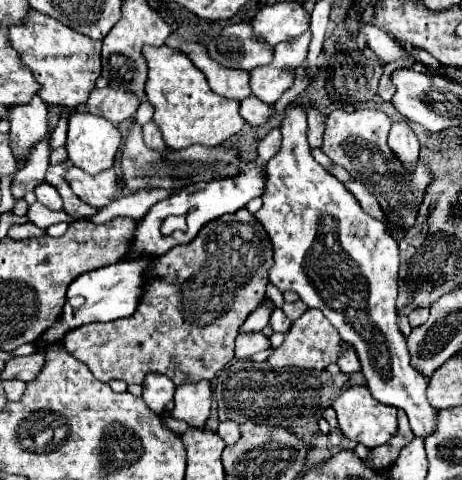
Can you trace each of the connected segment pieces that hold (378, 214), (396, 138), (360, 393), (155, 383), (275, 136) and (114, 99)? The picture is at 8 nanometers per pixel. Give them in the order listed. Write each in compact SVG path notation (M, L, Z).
M350 180L350 182L344 182L344 186L350 190L350 194L354 194L354 198L360 202L360 206L362 206L372 218L378 218L380 222L384 222L384 224L388 226L388 222L386 222L386 218L384 218L384 212L380 210L376 198L364 188L364 184L360 184L360 182L356 182L356 180Z
M398 120L392 124L388 144L390 144L390 150L398 156L398 160L406 166L406 170L412 170L416 166L420 144L408 120Z
M352 386L346 392L342 392L336 402L332 404L332 408L338 414L338 422L340 422L340 430L344 436L348 436L350 440L364 444L368 448L376 448L386 444L398 430L398 422L396 422L396 408L386 406L382 402L376 402L370 394L370 390L366 386Z
M148 374L142 386L144 386L142 398L148 404L148 408L152 408L156 414L162 414L166 404L174 398L176 386L172 384L172 380L162 374Z
M272 128L258 144L258 162L266 164L280 150L280 128Z
M102 88L94 90L86 102L86 112L102 116L110 120L112 124L120 124L126 118L132 118L138 110L142 98L136 98L136 94L130 94L124 88Z

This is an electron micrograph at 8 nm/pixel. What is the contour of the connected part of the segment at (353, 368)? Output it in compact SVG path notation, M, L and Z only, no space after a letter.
M344 342L344 350L340 352L340 356L338 356L338 366L340 366L340 370L344 372L344 374L348 374L348 376L352 376L352 374L356 374L358 370L360 370L360 362L358 362L358 356L356 356L356 350L348 344L348 342Z

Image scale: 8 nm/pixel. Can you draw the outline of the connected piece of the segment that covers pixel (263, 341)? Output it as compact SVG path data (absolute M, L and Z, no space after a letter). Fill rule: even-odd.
M252 332L252 334L240 334L236 338L236 358L250 358L256 352L268 350L270 348L270 340L268 336L264 336L262 332Z

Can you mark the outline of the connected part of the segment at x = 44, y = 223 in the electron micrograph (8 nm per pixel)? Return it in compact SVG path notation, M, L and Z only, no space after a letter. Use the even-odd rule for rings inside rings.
M36 202L36 204L32 204L30 208L28 208L28 220L32 222L32 224L36 224L38 228L42 228L42 230L48 230L48 226L52 226L52 224L56 224L56 222L70 222L70 218L68 218L68 214L64 212L64 210L60 210L60 212L56 212L56 210L48 210L44 204L40 204L40 202Z

